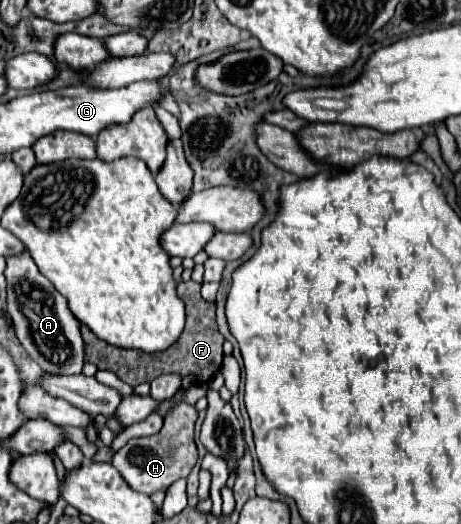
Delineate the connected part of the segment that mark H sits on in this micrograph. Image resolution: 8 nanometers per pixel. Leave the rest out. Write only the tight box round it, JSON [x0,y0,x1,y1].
[112,402,198,494]

